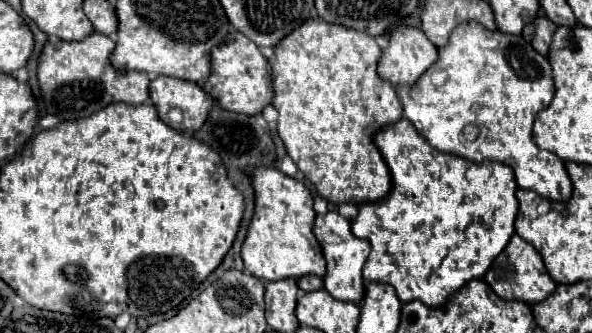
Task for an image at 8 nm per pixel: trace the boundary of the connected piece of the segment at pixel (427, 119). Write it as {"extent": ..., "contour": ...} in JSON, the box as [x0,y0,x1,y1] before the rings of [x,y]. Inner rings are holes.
{"extent":[397,23,571,201],"contour":[[[477,23],[457,27],[451,33],[449,45],[439,47],[437,63],[431,65],[413,87],[397,87],[397,95],[403,105],[403,115],[407,105],[407,119],[429,141],[431,147],[471,159],[473,163],[495,161],[509,165],[515,171],[515,181],[521,189],[535,191],[545,199],[567,201],[571,197],[571,179],[565,163],[555,153],[543,151],[537,147],[537,143],[533,143],[531,127],[535,115],[543,111],[543,107],[551,105],[551,99],[555,97],[555,83],[549,59],[537,53],[523,37],[491,31]]]}

